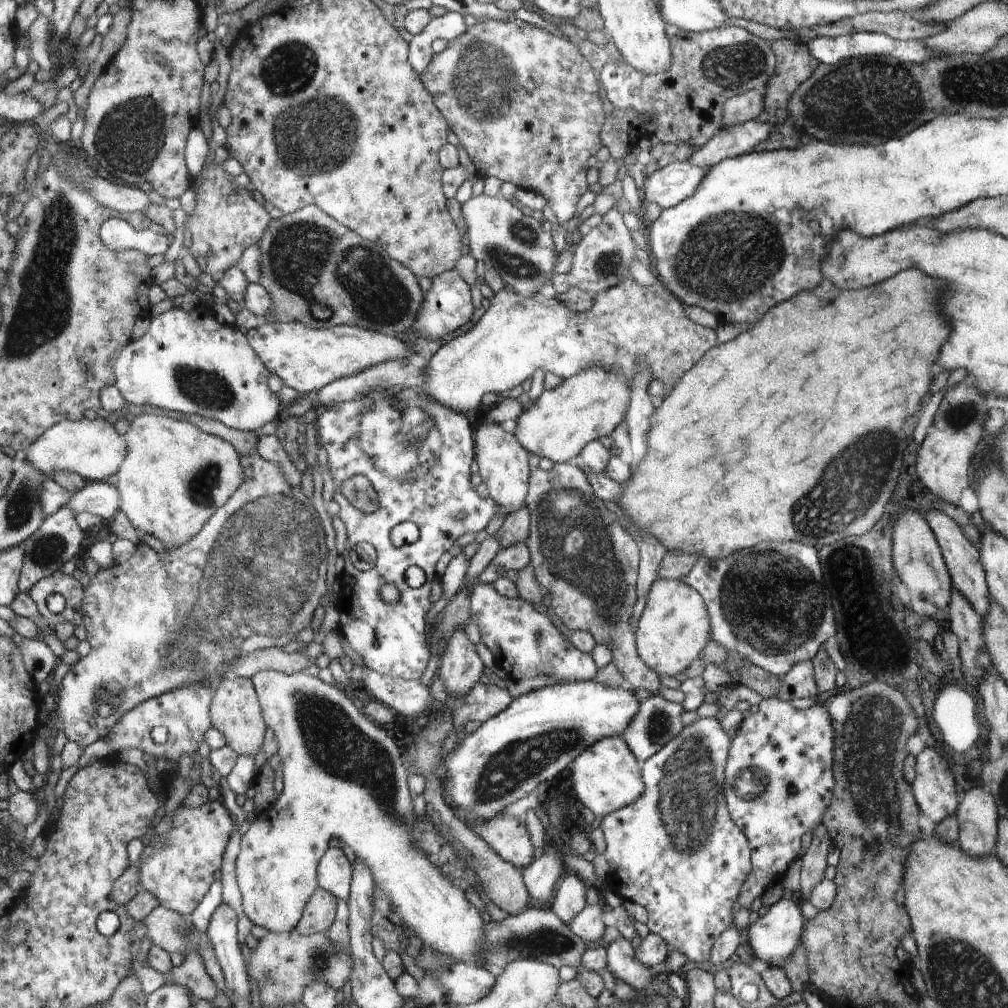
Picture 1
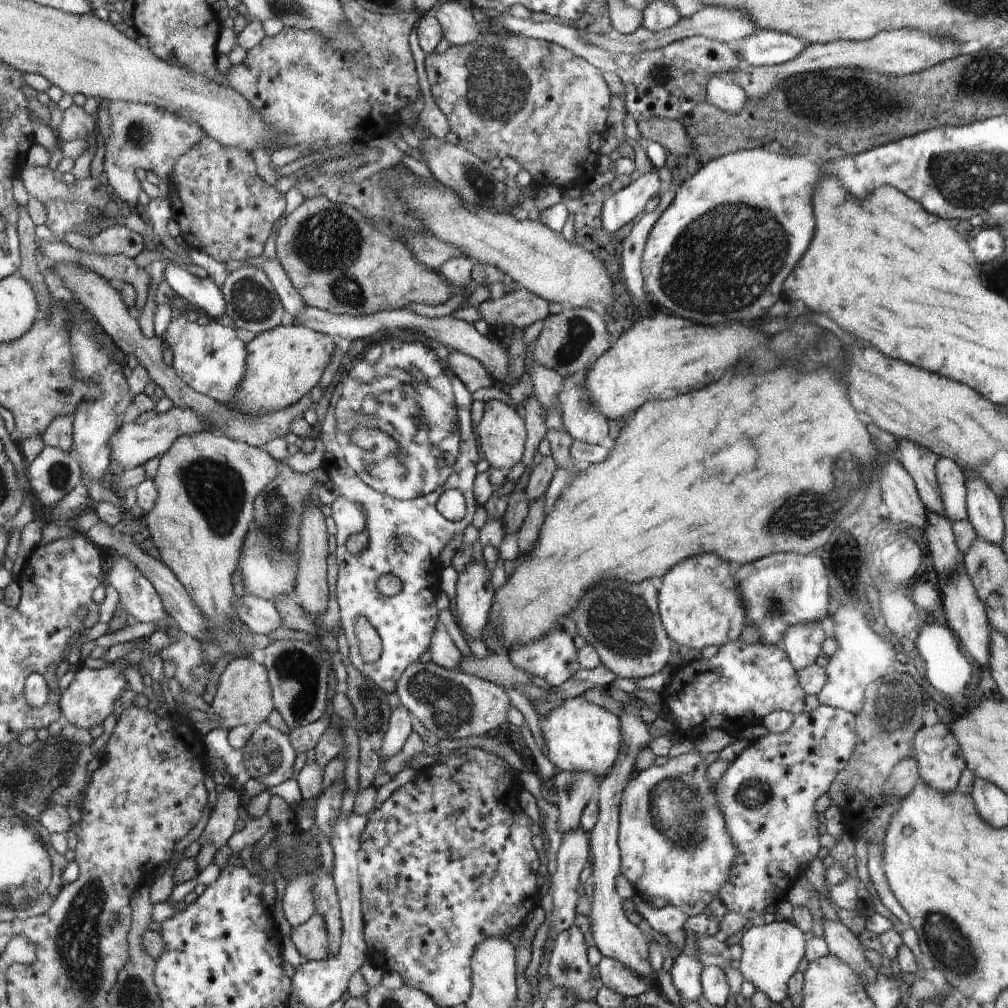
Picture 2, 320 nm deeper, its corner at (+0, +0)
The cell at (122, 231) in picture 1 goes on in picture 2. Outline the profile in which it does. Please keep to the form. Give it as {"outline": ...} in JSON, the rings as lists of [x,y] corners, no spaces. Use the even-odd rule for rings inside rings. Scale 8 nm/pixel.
{"outline":[[[165,261],[164,280],[174,292],[180,295],[184,302],[194,304],[194,308],[204,310],[210,317],[221,317],[225,314],[226,304],[220,288],[210,277],[204,279],[194,275],[181,263]]]}

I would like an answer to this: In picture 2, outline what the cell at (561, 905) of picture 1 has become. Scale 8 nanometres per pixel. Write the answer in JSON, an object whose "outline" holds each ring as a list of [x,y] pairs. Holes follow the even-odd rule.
{"outline":[[[570,926],[553,942],[548,962],[548,975],[554,986],[570,990],[578,1001],[590,1002],[596,998],[598,986],[592,978],[592,968],[586,958],[586,938],[578,926]]]}

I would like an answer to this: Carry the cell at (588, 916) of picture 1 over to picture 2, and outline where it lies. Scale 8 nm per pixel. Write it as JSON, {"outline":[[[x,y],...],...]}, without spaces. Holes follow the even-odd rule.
{"outline":[[[624,703],[624,712],[620,714],[620,724],[623,727],[624,750],[620,750],[619,761],[612,772],[602,779],[599,784],[598,794],[599,818],[592,831],[588,834],[592,850],[592,875],[590,884],[593,886],[590,915],[590,934],[594,940],[594,946],[598,948],[602,956],[620,960],[624,966],[632,968],[642,978],[652,979],[652,968],[648,960],[648,942],[638,926],[634,926],[622,908],[622,900],[616,892],[616,876],[620,874],[620,850],[619,846],[619,807],[623,802],[624,788],[629,784],[628,778],[635,771],[636,756],[640,750],[650,744],[650,725],[640,718],[640,710],[634,704]]]}

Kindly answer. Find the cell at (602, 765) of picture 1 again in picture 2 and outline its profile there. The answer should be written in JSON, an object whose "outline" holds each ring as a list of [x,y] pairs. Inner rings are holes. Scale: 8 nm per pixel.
{"outline":[[[582,697],[567,698],[558,708],[542,716],[539,725],[544,735],[546,750],[548,750],[548,760],[554,764],[557,771],[590,772],[597,779],[603,779],[615,768],[620,758],[620,750],[624,750],[623,727],[619,716],[614,716],[610,710],[598,704],[582,700]]]}

